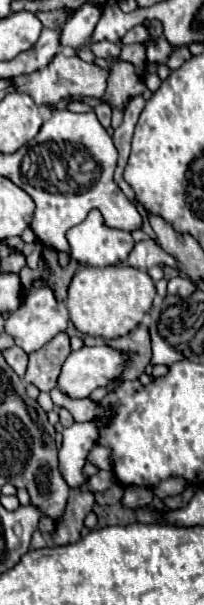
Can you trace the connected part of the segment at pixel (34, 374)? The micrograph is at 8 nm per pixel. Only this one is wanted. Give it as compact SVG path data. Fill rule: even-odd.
M61 332L51 342L47 342L43 348L29 354L25 380L37 386L41 392L51 392L53 388L57 388L61 366L69 354L71 354L69 336L67 332Z

